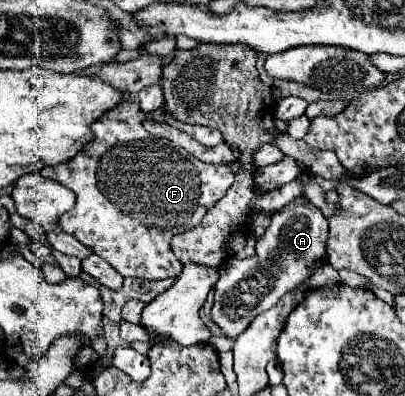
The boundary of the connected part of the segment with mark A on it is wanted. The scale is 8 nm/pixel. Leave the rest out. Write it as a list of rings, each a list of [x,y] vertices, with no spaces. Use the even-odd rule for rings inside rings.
[[[305,196],[295,198],[291,204],[287,204],[287,208],[275,212],[269,228],[265,230],[265,234],[261,238],[257,238],[255,260],[229,258],[219,268],[219,280],[215,284],[215,304],[213,304],[213,310],[211,310],[213,322],[221,328],[221,332],[227,338],[237,338],[251,324],[251,320],[255,316],[259,316],[261,312],[275,306],[285,292],[291,292],[291,290],[299,288],[299,284],[303,284],[307,280],[309,266],[325,256],[325,242],[327,242],[327,218]]]

